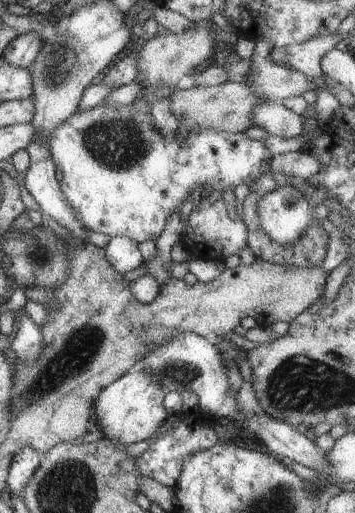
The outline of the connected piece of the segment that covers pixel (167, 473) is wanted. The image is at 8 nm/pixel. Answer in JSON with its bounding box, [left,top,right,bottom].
[135,407,219,488]

